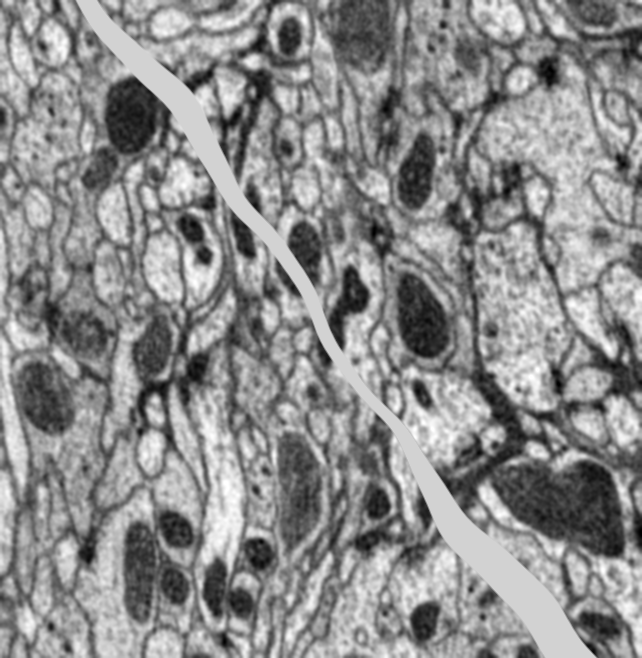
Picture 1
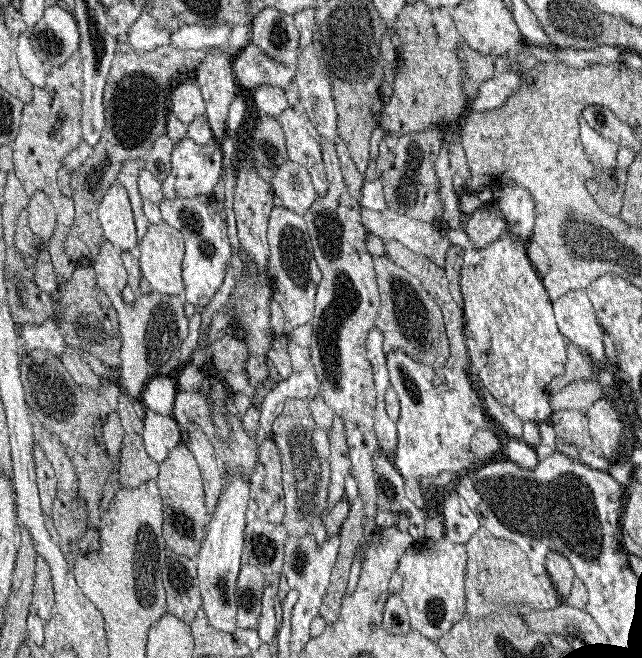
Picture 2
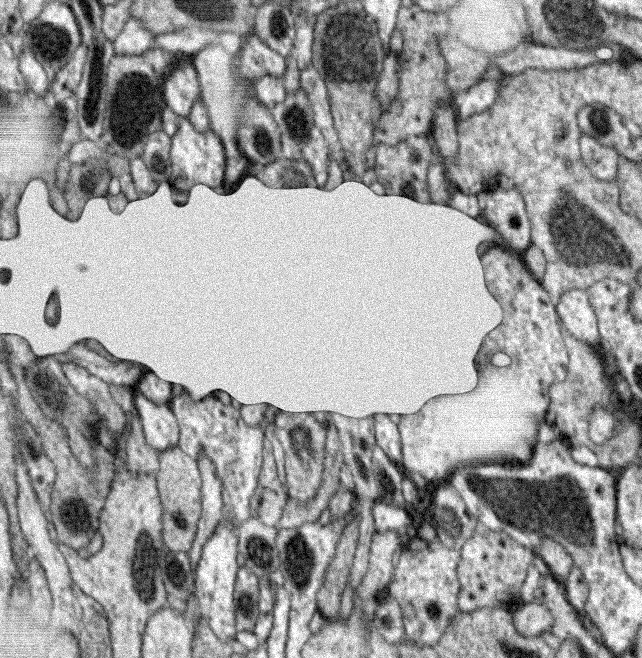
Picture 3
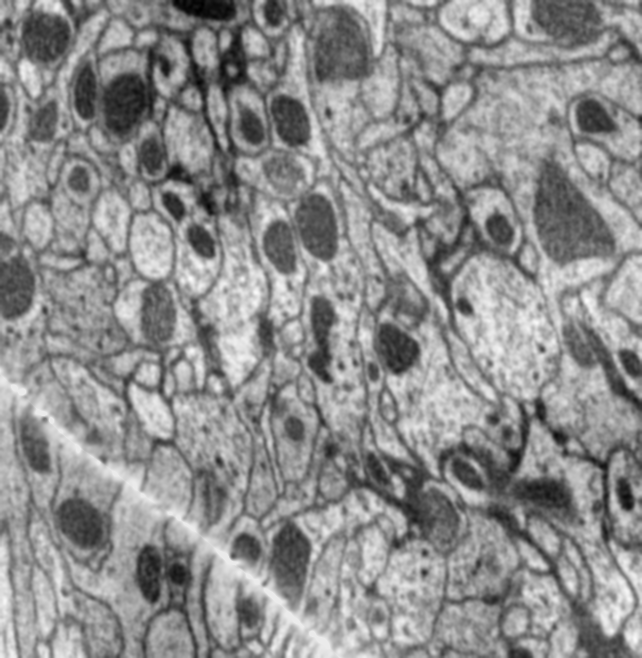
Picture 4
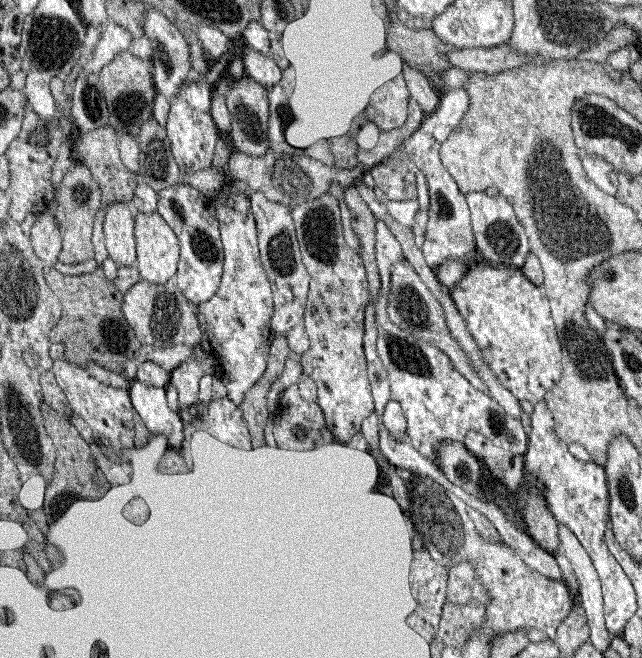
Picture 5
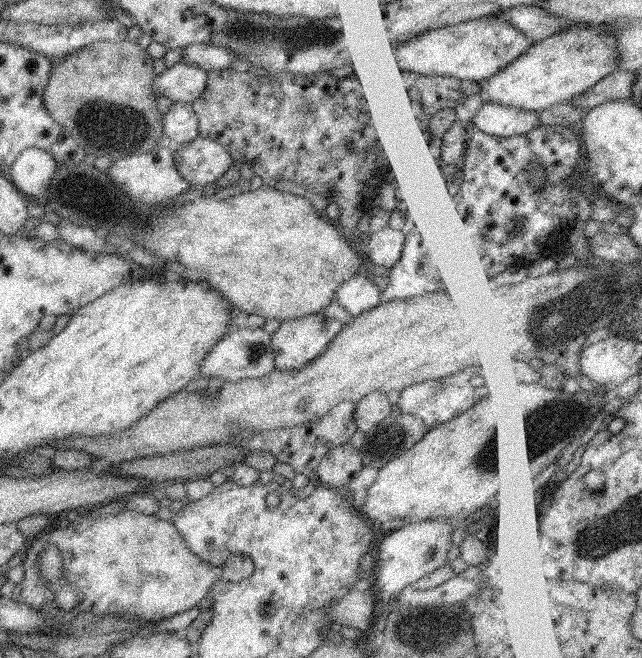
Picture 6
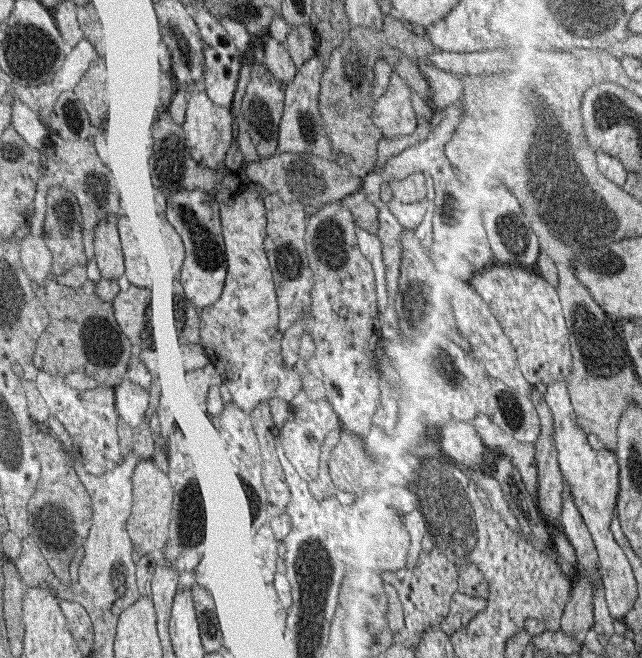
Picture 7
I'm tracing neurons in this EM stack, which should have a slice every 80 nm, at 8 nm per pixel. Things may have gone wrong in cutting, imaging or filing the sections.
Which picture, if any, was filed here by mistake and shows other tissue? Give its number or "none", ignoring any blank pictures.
6

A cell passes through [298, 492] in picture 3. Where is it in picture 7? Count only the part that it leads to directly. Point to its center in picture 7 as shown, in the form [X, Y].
[304, 433]

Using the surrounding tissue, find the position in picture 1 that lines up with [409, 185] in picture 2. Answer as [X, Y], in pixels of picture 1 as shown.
[418, 178]

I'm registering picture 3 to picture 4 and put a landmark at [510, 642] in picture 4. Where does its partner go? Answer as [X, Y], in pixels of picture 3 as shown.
[516, 648]

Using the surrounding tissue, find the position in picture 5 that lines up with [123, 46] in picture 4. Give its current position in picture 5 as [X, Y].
[129, 52]

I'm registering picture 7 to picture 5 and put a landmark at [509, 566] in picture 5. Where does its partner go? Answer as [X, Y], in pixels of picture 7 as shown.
[518, 558]

